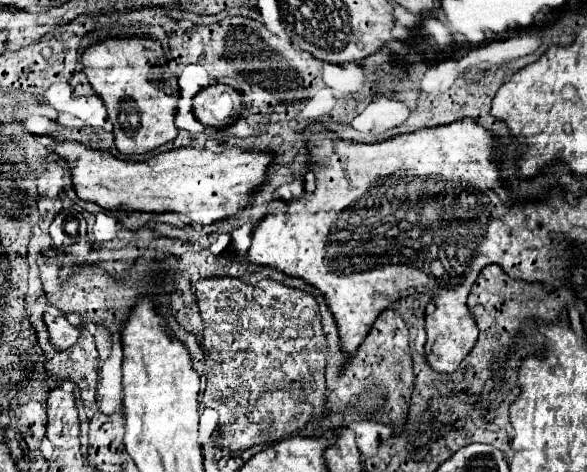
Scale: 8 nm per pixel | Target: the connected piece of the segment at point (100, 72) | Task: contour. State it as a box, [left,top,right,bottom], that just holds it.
[82,39,178,155]

